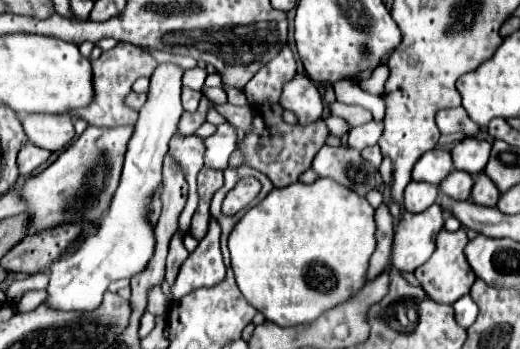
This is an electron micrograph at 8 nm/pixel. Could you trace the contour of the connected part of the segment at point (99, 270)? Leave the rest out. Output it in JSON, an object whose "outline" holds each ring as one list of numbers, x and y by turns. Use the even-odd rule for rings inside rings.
{"outline":[[161,63,151,75,147,103,139,109,139,121,135,123,133,137,129,139,121,183,113,195,109,213,101,219,95,235,89,235,81,247,65,259,51,265,49,271,49,297,47,303,63,311,91,311,99,307,103,293,111,281,131,279,145,269,153,255,155,233,149,221,151,201,161,185,161,165,167,155,167,143,177,131,181,107,181,77,183,69,175,63]]}

